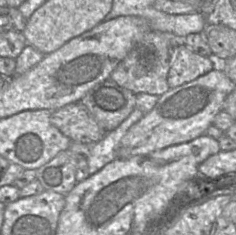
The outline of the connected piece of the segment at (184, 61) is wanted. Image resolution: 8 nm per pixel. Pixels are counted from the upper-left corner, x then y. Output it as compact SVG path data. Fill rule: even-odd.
M182 42L169 69L167 83L170 88L179 87L207 74L217 66L218 62L214 57L201 56Z

